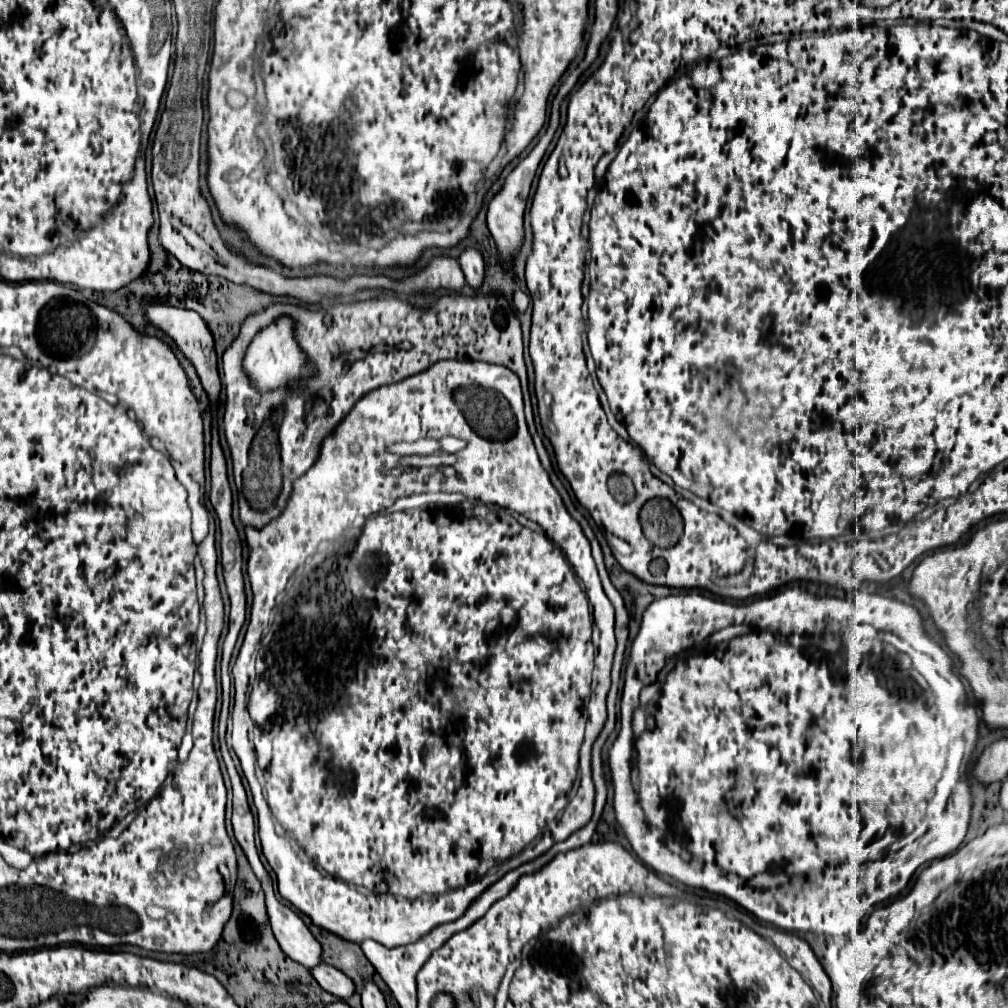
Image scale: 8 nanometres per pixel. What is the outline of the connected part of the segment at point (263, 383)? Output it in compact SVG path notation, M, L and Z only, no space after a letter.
M278 318L276 322L272 322L272 326L256 334L244 356L244 370L252 378L252 382L258 384L260 390L302 382L302 378L310 374L308 362L300 352L298 344L294 342L294 324L290 318Z

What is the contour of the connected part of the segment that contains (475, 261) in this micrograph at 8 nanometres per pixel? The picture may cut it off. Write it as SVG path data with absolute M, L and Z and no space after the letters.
M466 248L462 254L460 254L460 268L466 276L466 282L478 290L484 282L484 262L482 262L482 256L478 250L474 248Z

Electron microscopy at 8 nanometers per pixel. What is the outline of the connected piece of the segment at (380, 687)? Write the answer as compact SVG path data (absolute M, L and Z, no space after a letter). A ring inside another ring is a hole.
M442 360L442 362L436 362L436 364L432 364L432 366L430 366L430 368L426 368L426 370L424 370L424 372L418 372L418 374L414 374L414 376L408 376L408 378L404 378L404 380L400 380L400 382L396 382L396 384L386 384L386 386L380 386L380 388L376 388L376 390L372 390L372 392L368 392L368 394L366 394L366 396L362 396L362 398L360 398L360 400L358 400L358 402L356 402L356 404L354 404L354 408L352 408L352 410L350 410L350 412L348 412L348 414L346 414L346 416L344 416L344 418L342 418L342 420L340 420L340 424L338 424L338 426L336 426L336 428L334 428L334 430L332 430L332 432L330 432L330 436L326 436L326 438L324 438L324 440L322 440L322 448L320 448L320 454L318 454L318 460L316 460L316 462L314 462L314 464L312 464L312 468L310 468L310 470L308 470L308 472L306 472L306 474L302 474L302 476L300 476L300 478L296 478L296 480L294 480L294 484L292 484L292 494L290 494L290 498L288 498L288 504L286 504L286 508L284 508L284 512L282 512L282 514L280 514L280 516L278 516L278 518L274 518L274 520L272 520L272 522L270 522L270 524L266 524L266 526L264 526L264 528L260 528L260 530L256 530L256 528L252 528L252 526L250 526L250 528L246 528L246 540L248 540L248 546L250 546L250 558L248 558L248 576L250 576L250 584L252 584L252 594L254 594L254 600L252 600L252 608L250 608L250 622L248 622L248 628L246 628L246 636L244 636L244 642L242 642L242 648L240 648L240 652L238 652L238 656L237 656L237 658L236 658L236 664L234 664L234 668L232 668L232 674L234 674L234 688L236 688L236 696L234 696L234 708L233 708L233 714L232 714L232 735L231 735L231 747L232 747L232 749L233 749L233 751L234 751L234 752L236 752L236 756L237 756L237 757L238 757L238 760L240 760L240 764L241 764L241 767L242 767L242 772L244 772L244 776L246 776L246 780L248 780L248 784L250 784L250 790L252 790L252 796L254 796L254 806L256 806L256 808L258 808L258 834L260 834L260 842L262 842L262 852L264 852L264 856L266 856L266 860L268 860L268 864L270 864L270 866L272 866L272 870L274 870L274 872L276 872L276 878L278 878L278 892L280 892L280 896L282 896L282 898L284 898L284 900L288 900L288 902L292 902L292 904L294 904L294 906L296 906L296 908L298 908L298 910L300 910L300 912L304 912L304 914L306 914L306 916L308 916L308 918L310 918L310 920L312 920L312 922L314 922L314 924L316 924L316 926L318 926L318 928L324 928L324 930L328 930L328 932L332 932L332 934L336 934L336 936L340 936L340 938L342 938L342 940L348 940L348 942L354 942L354 944L362 944L362 942L364 942L364 940L376 940L376 942L380 942L380 944L384 944L384 946L386 946L386 948L396 948L396 946L404 946L404 944L410 944L410 942L416 942L416 940L420 940L420 938L424 938L424 936L426 936L426 934L428 934L428 932L432 932L432 930L434 930L434 928L436 928L436 926L440 926L440 924L446 924L446 922L454 922L454 920L458 920L458 918L462 918L462 916L464 916L464 912L466 912L466 908L468 908L468 906L470 906L470 904L472 904L472 902L474 902L474 900L476 900L476 898L478 898L478 896L480 896L480 894L482 894L482 892L484 892L484 890L486 890L486 888L488 888L488 886L492 886L492 884L494 884L494 882L498 882L498 880L500 880L500 878L502 878L502 876L504 876L504 874L506 874L506 872L510 872L510 870L514 870L514 868L518 868L518 866L522 866L522 864L526 864L526 862L530 862L530 860L534 860L534 858L538 858L538 856L542 856L542 854L544 854L544 852L548 852L548 850L550 850L550 848L552 848L552 846L554 846L554 844L556 844L556 842L562 842L562 840L566 840L566 838L568 838L568 836L570 836L570 834L572 834L572 832L576 832L576 830L580 830L580 828L582 828L582 826L586 826L586 824L588 824L588 822L590 822L590 818L592 818L592 812L594 812L594 782L593 782L593 781L592 781L592 771L591 771L591 754L592 754L592 746L593 746L593 743L594 743L594 740L596 740L596 738L598 738L598 734L600 734L600 732L602 732L602 728L604 728L604 722L606 722L606 719L607 719L607 707L606 707L606 697L607 697L607 694L608 694L608 692L609 692L609 690L610 690L610 687L611 687L611 669L612 669L612 664L613 664L613 662L614 662L614 652L616 652L616 638L614 638L614 608L612 608L612 604L610 604L610 600L608 600L608 598L606 598L606 594L604 594L604 590L602 590L602 584L600 584L600 576L598 576L598 570L596 570L596 564L594 564L594 560L592 560L592 554L590 554L590 542L588 542L588 540L586 540L586 536L584 536L584 532L582 532L582 528L580 528L580 524L578 524L578 522L576 522L576 520L574 520L574 518L572 518L572 516L570 516L570 514L568 514L568 510L566 510L566 508L564 508L564 504L562 504L562 498L560 498L560 494L558 494L558 492L556 492L556 488L554 488L554 486L552 486L552 482L550 482L550 478L548 478L548 474L546 474L546 470L544 470L544 468L542 468L542 464L540 464L540 460L538 460L538 454L536 454L536 448L534 448L534 442L532 442L532 436L530 436L530 432L528 432L528 426L526 426L526 420L524 420L524 404L522 404L522 390L520 390L520 380L518 380L518 376L516 376L516 374L514 374L514 372L510 372L510 370L508 370L508 368L506 368L506 366L494 366L494 364L486 364L486 362L472 362L472 360L464 360L464 362L460 362L460 360ZM460 404L466 404L466 408L470 408L470 410L476 410L476 412L474 412L474 414L476 414L476 418L480 418L480 420L478 420L478 424L474 424L474 420L468 420L468 416L464 416L464 412L462 412L462 408L460 408ZM422 437L428 437L428 438L427 438L427 439L428 439L428 440L430 440L430 438L432 438L432 439L437 439L437 440L440 440L440 439L442 439L442 438L446 438L446 437L453 437L453 438L454 438L454 437L456 437L456 438L459 438L459 439L462 439L462 440L464 440L464 441L466 441L466 446L465 446L465 447L464 447L464 448L463 448L463 449L461 449L461 450L460 450L460 451L458 451L458 452L456 452L456 453L447 453L447 452L446 452L446 451L445 451L445 450L447 450L447 449L443 449L443 448L441 448L441 447L440 447L440 448L439 448L439 450L437 450L437 451L436 451L436 452L434 452L434 453L431 453L431 454L427 454L427 455L419 455L419 456L432 456L432 455L435 455L435 454L441 454L441 453L445 453L445 454L455 454L455 455L456 455L456 457L457 457L457 461L456 461L456 466L454 466L454 468L456 468L456 476L458 476L458 478L462 478L462 480L460 480L460 482L444 482L444 486L442 486L442 490L446 490L446 492L462 492L462 494L466 494L466 496L468 496L468 498L478 498L478 500L474 500L474 499L468 499L468 498L467 498L467 499L466 499L466 500L465 500L465 501L463 501L463 502L460 502L460 504L446 504L446 505L436 505L436 504L437 504L437 503L438 503L438 501L437 501L437 499L438 499L438 498L439 498L439 495L438 495L438 494L440 494L440 492L443 492L443 491L439 491L439 492L437 492L437 493L426 493L426 492L423 492L423 493L420 493L420 494L414 494L414 495L411 495L411 492L409 492L409 493L408 493L408 494L409 494L409 495L408 495L408 496L405 496L405 497L402 497L402 498L400 498L400 494L398 494L398 486L396 486L396 482L398 482L398 478L394 478L394 476L384 476L384 470L392 470L392 468L398 468L398 466L400 466L400 464L399 464L399 460L400 460L400 459L401 459L401 458L402 458L402 457L406 457L406 456L399 456L399 455L397 455L397 454L388 454L388 452L384 452L384 446L388 446L388 444L396 444L396 442L414 442L414 440L418 440L418 438L422 438ZM516 510L518 510L518 512L520 512L520 514L524 514L524 516L526 516L526 518L528 518L528 520L532 520L532 522L536 522L536 524L540 524L540 526L542 526L542 528L544 528L544 530L546 530L546 534L548 534L548 536L550 536L550 538L546 538L546 536L544 536L544 534L542 534L542 532L534 532L534 530L532 530L532 528L528 528L528 526L524 526L524 524L520 524L520 522L518 522L518 520L516 520L516 518L514 518L514 516L512 516L512 514L518 514L518 512L516 512ZM356 516L366 516L366 522L364 522L364 524L362 524L362 526L360 526L360 528L352 528L352 524L350 524L350 526L348 526L348 522L354 522L354 518L356 518ZM394 580L396 580L396 584L398 584L398 588L392 588L392 582L394 582ZM350 598L358 598L358 602L360 602L360 600L366 600L366 602L362 602L362 606L358 606L358 604L356 604L356 606L354 606L354 604L352 604L352 606L350 606ZM330 606L338 606L338 612L334 612L334 616L330 616ZM318 646L320 646L320 662L318 662L318 660L316 660L316 658L314 658L314 656L312 656L312 654L314 654L314 650L318 650ZM592 670L594 670L594 692L592 692L592 698L590 698L590 686L588 686L588 676L590 676L590 682L592 682ZM534 680L540 680L540 684L538 684L538 688L534 688L534 686L532 686L532 682L534 682ZM342 684L346 684L346 700L342 700ZM584 698L590 698L590 702L588 702L588 714L590 714L590 718L588 718L588 724L586 724L586 718L584 718L584 710L582 710L582 704L584 704ZM334 704L346 704L346 716L322 716L322 712L326 712L326 708L330 708L330 712L334 712ZM578 754L580 754L580 786L578 786L578 790L576 790L576 794L574 794L574 796L572 796L572 798L570 798L570 792L572 792L572 786L574 786L574 780L576 780L576 776L578 776ZM256 762L258 762L258 766L260 766L260 770L262 770L262 772L264 772L264 780L266 780L266 782L264 782L264 788L266 788L266 796L264 796L264 792L262 792L262 786L260 786L260 782L258 782L258 780L256 780L256 776L254 776L254 768L256 768ZM382 772L388 772L388 780L378 780L378 776L382 776ZM386 784L390 784L390 792L406 792L406 796L402 796L402 800L390 800L390 792L386 792ZM390 804L394 804L394 808L398 808L398 812L394 812L394 816L390 816ZM454 808L458 808L458 810L460 810L460 812L458 812L458 814L456 814L456 812L454 812Z

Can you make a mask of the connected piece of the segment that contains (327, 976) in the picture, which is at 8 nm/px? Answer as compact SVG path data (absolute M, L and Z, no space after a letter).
M320 964L318 968L312 968L310 972L326 992L330 992L332 996L340 1000L348 1000L356 992L354 982L330 964Z

